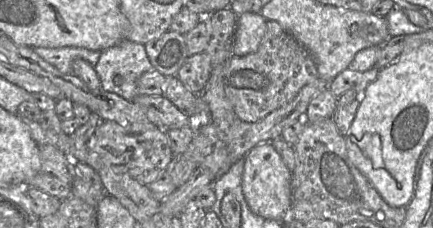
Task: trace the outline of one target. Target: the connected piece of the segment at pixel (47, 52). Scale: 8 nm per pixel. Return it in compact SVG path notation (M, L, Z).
M73 46L32 48L42 59L55 66L63 74L72 74L72 63L76 59L83 59L95 67L102 52Z

